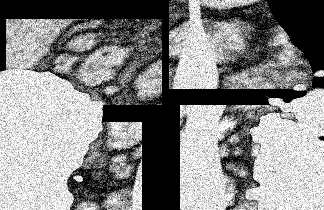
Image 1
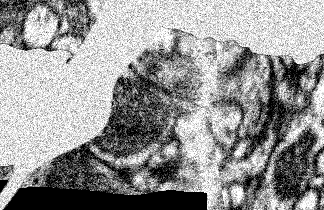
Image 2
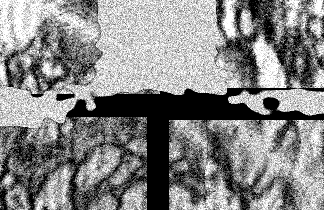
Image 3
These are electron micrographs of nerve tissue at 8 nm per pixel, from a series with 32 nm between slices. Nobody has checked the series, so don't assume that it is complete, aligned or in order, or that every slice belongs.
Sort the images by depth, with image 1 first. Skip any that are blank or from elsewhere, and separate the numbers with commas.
1, 2, 3

